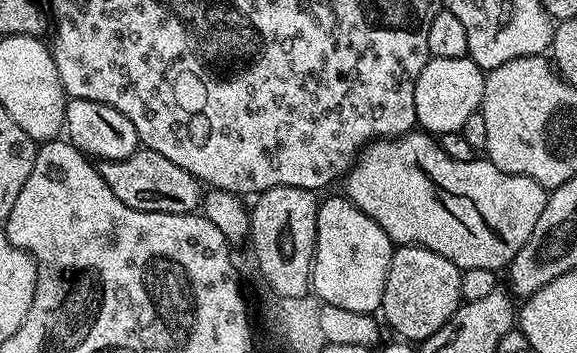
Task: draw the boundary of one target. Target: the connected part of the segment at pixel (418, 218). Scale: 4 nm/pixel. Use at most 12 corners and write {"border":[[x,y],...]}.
{"border":[[424,131],[377,140],[346,195],[397,246],[503,270],[548,193],[492,165],[506,187],[506,247],[472,243],[420,161],[444,161]]}

